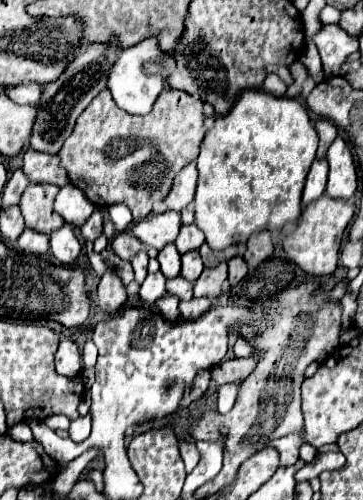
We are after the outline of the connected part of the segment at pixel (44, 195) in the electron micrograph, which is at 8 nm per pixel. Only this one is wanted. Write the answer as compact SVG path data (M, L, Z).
M29 185L21 197L21 213L25 217L25 225L33 231L51 235L59 227L65 225L63 217L53 211L55 195L59 187L55 185Z

